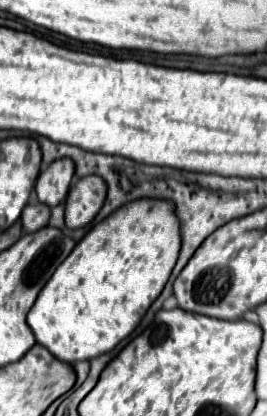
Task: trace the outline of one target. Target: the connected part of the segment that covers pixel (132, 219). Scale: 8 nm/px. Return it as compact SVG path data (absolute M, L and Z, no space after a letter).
M142 198L118 208L114 214L98 222L76 244L72 254L56 268L52 278L42 288L38 300L28 314L28 326L32 328L36 342L66 364L92 360L114 350L114 346L118 346L134 332L146 310L164 290L170 272L178 260L178 252L180 224L170 202Z

